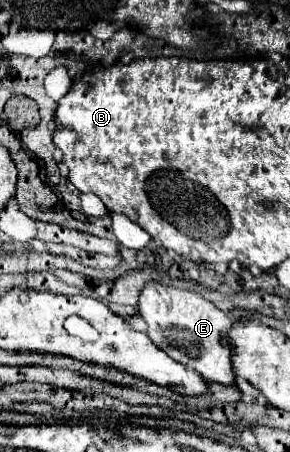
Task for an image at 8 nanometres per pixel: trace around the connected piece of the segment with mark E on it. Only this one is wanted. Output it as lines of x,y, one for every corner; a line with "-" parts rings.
145,283
139,291
137,315
145,321
147,337
183,367
197,371
203,379
229,385
235,375
231,371
231,351
225,343
225,331
231,319
211,301
193,289
179,289
165,283

